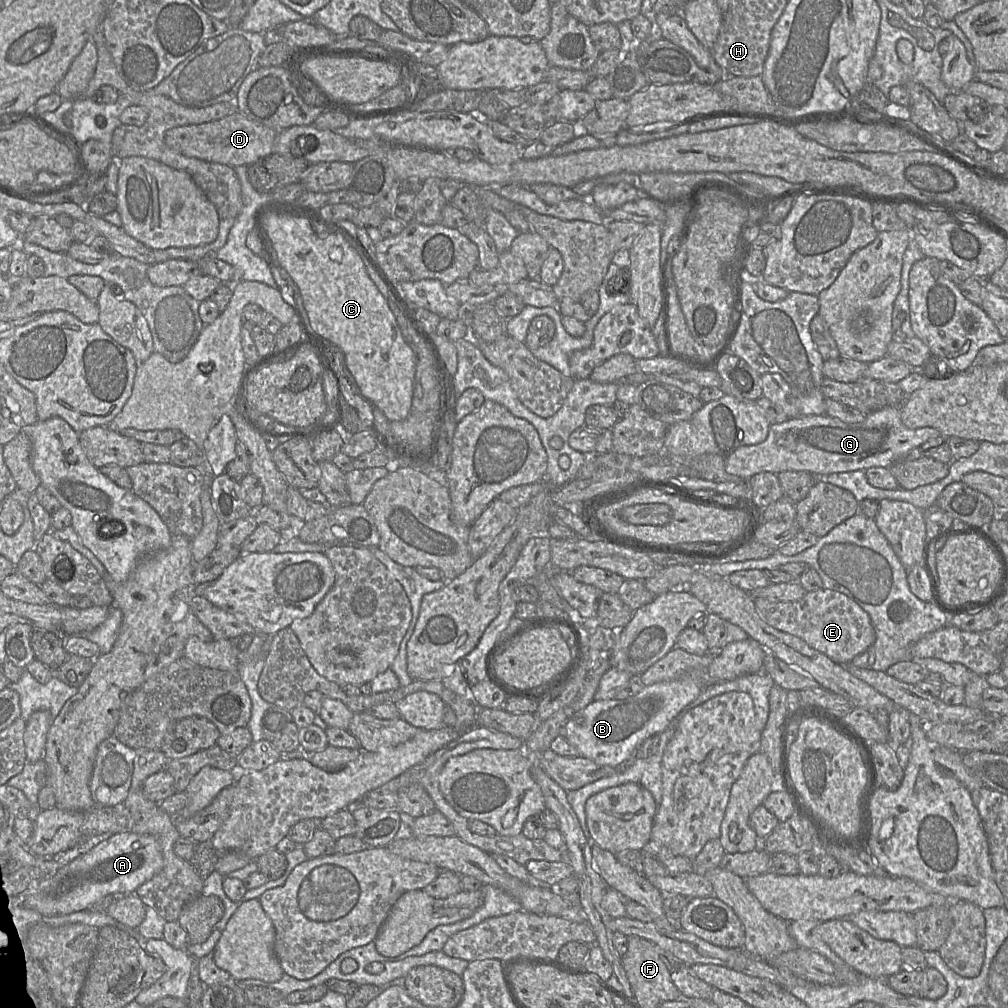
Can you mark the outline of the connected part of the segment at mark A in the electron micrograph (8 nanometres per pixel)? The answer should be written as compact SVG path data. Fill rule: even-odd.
M122 832L103 841L63 864L53 874L44 874L33 879L18 895L17 906L27 906L42 915L65 915L86 909L93 909L109 895L134 894L138 887L156 875L163 866L160 844L152 835Z

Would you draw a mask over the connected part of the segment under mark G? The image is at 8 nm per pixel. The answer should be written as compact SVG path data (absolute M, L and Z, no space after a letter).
M887 406L866 415L859 423L846 423L828 415L790 418L771 424L765 441L740 446L725 458L725 470L743 480L756 474L784 471L805 471L818 478L829 474L867 470L871 467L890 468L914 448L941 434L932 427L910 429L901 420L900 406Z

